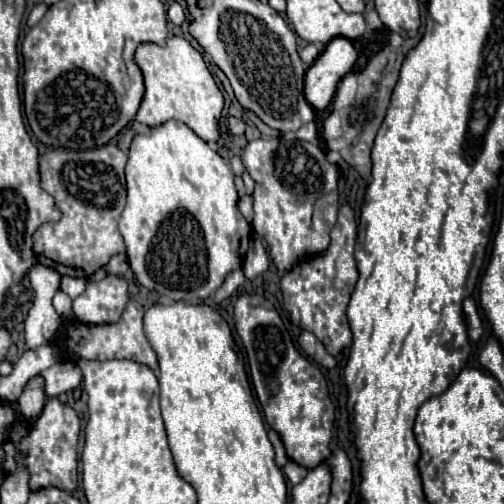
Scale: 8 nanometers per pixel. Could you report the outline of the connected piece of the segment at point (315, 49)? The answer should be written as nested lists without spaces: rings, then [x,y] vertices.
[[[308,43],[308,45],[300,51],[300,59],[302,59],[306,65],[310,65],[310,63],[318,57],[318,53],[320,53],[320,45],[316,45],[316,43]]]

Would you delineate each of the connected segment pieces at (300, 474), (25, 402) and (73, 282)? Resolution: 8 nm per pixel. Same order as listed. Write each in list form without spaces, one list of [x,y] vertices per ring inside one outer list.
[[[288,461],[286,465],[284,465],[284,475],[296,485],[296,483],[300,483],[304,477],[306,477],[306,469],[302,467],[302,465],[298,465],[298,463],[294,463],[294,461]]]
[[[42,375],[30,377],[28,383],[24,385],[22,395],[18,397],[22,415],[28,421],[34,421],[34,417],[38,417],[38,413],[42,411],[44,401],[46,401],[46,393],[44,393],[44,379],[42,379]]]
[[[62,277],[60,287],[70,295],[70,297],[78,297],[80,293],[84,293],[86,289],[86,279],[78,279],[78,277]]]

